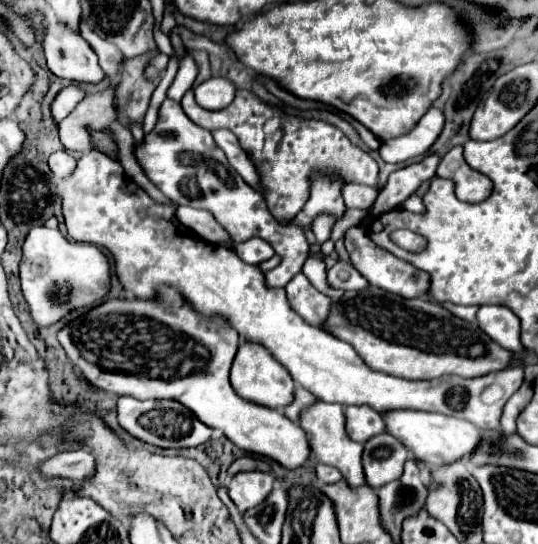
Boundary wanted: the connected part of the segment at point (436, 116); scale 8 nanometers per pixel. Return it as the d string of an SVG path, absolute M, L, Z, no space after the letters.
M431 107L431 111L423 115L423 119L417 123L413 131L409 131L407 135L389 139L381 145L379 149L381 159L385 163L405 163L409 159L425 155L431 149L431 145L439 139L443 131L443 123L445 123L443 113Z

